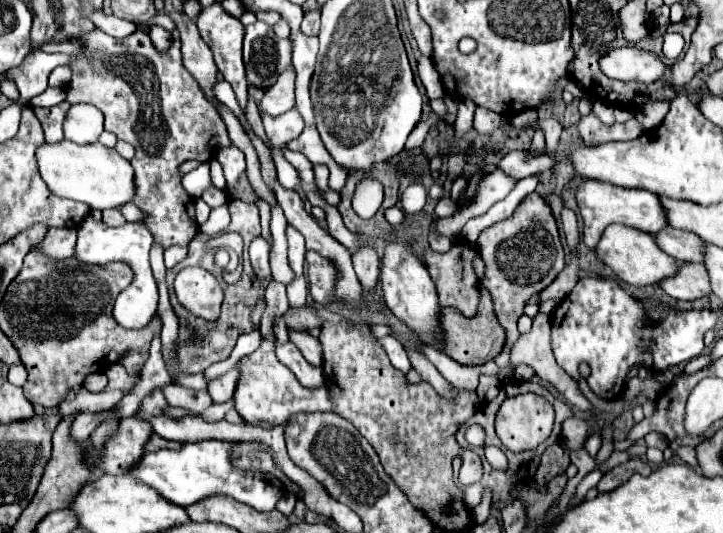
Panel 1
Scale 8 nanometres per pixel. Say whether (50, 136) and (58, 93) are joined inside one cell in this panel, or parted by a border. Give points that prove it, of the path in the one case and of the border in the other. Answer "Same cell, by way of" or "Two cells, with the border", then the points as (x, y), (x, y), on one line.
Two cells, with the border (33, 107), (51, 108), (51, 106), (57, 106), (57, 104), (60, 104), (61, 102), (63, 102), (63, 100), (67, 99)

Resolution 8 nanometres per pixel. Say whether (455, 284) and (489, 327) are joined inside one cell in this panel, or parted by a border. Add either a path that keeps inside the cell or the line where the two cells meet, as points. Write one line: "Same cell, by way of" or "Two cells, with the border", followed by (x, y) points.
Two cells, with the border (440, 308), (453, 307), (459, 310), (463, 316), (474, 318), (478, 314), (478, 305), (480, 305), (479, 285)

